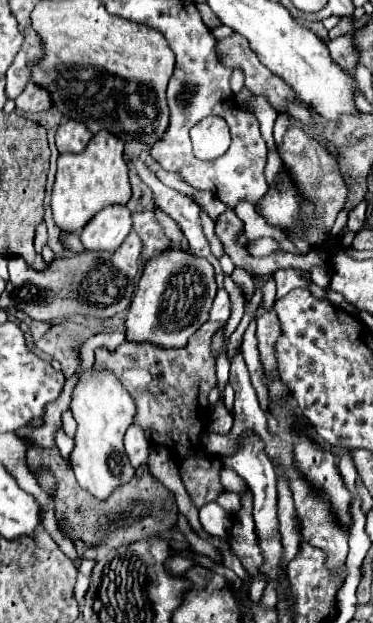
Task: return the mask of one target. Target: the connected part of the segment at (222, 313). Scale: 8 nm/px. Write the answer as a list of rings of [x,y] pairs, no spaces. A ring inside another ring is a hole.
[[[219,289],[215,301],[213,301],[213,309],[211,309],[211,321],[227,321],[231,315],[231,301],[225,289]]]

